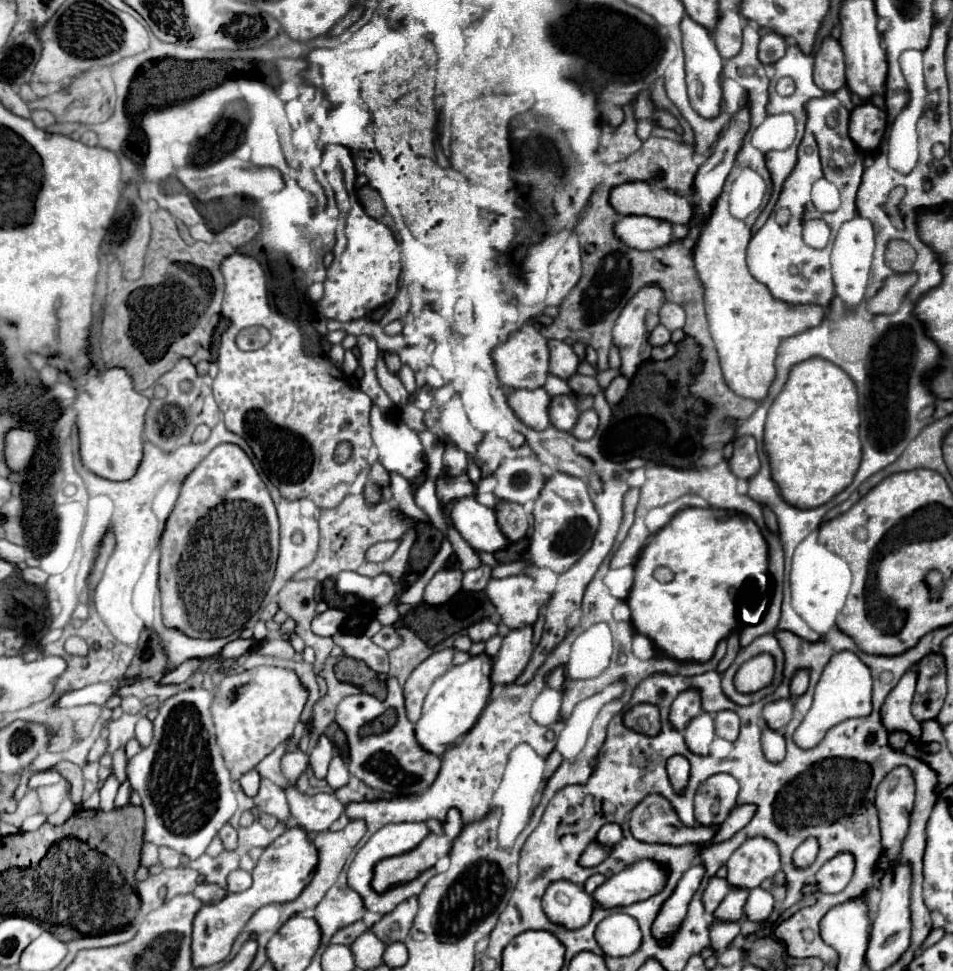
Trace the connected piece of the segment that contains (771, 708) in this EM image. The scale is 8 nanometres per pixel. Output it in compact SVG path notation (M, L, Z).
M782 698L782 700L768 702L762 710L762 716L764 716L764 720L770 728L782 730L790 722L792 710L794 710L794 700L792 698Z

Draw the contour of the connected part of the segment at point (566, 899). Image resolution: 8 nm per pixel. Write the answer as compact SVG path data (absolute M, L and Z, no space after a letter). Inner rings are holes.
M558 880L546 888L542 910L552 922L562 922L564 926L570 926L570 930L576 930L590 920L594 898L580 884Z

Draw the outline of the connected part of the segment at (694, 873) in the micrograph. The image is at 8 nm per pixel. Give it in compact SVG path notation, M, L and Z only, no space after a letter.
M702 862L690 866L686 870L686 874L682 876L682 880L678 882L674 894L664 902L664 906L662 906L658 918L654 920L654 926L652 926L654 938L658 938L662 944L668 944L670 938L674 936L674 932L678 930L682 918L686 916L688 902L694 896L694 892L698 890L704 872L706 872L706 868Z

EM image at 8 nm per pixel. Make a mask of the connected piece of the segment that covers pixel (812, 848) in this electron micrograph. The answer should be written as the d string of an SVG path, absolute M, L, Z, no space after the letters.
M806 838L798 848L796 848L796 852L794 852L794 864L796 866L802 866L802 868L806 868L806 866L810 866L812 862L814 862L814 858L816 858L816 854L818 854L818 840L816 838Z

